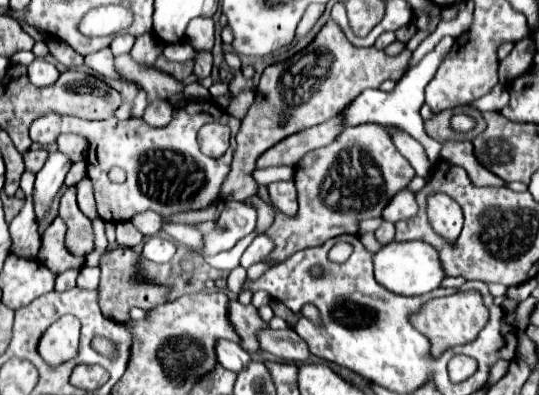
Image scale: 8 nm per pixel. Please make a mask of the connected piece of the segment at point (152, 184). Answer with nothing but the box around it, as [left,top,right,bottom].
[30,101,240,223]

